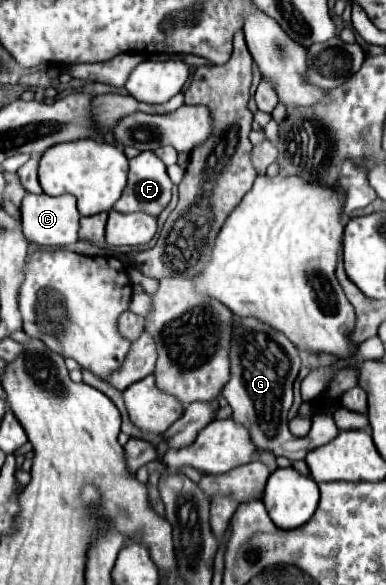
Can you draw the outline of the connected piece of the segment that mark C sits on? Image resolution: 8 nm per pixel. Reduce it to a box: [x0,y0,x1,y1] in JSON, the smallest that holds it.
[20,194,80,246]

